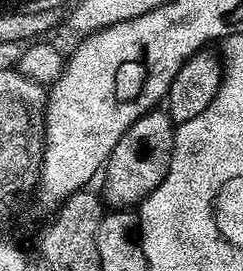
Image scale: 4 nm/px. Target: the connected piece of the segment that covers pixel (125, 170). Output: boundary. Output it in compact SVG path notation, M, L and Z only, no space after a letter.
M153 111L139 117L125 131L122 139L118 139L114 151L108 156L108 164L103 166L103 200L112 207L139 206L144 198L163 183L172 162L172 148L175 138L174 122L167 112Z

